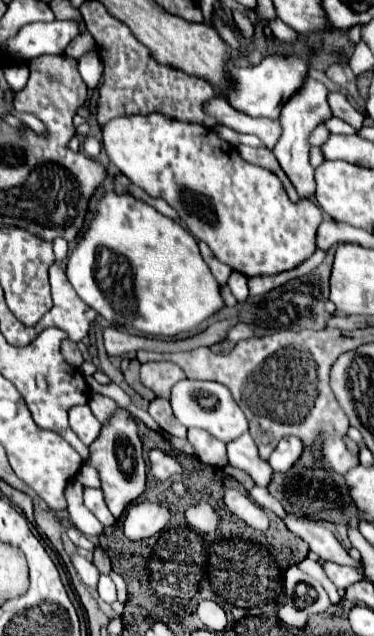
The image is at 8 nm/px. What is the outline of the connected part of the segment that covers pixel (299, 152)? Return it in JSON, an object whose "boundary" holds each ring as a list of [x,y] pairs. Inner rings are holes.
{"boundary":[[[307,77],[303,87],[291,95],[279,115],[279,123],[281,123],[281,139],[277,141],[277,145],[273,147],[273,153],[279,161],[279,165],[283,167],[283,171],[287,173],[287,177],[291,179],[291,183],[295,185],[299,197],[313,197],[315,193],[315,181],[313,181],[313,167],[309,165],[309,145],[307,145],[307,137],[309,133],[323,121],[331,117],[331,109],[327,105],[327,87],[323,83],[319,83],[317,79]]]}

